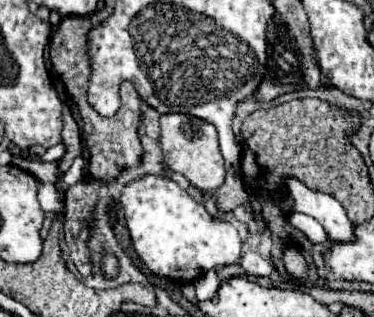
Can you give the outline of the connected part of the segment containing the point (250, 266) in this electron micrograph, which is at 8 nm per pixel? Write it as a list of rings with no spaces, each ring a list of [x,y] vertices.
[[[247,252],[241,258],[241,266],[247,272],[247,276],[269,276],[273,272],[273,266],[269,260],[259,256],[257,252]]]

